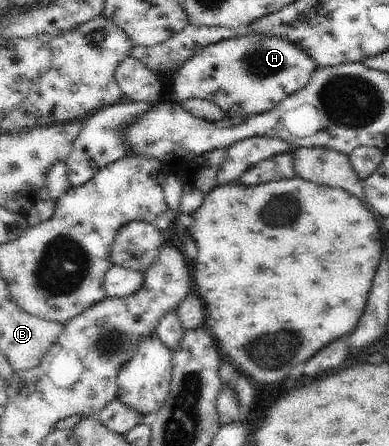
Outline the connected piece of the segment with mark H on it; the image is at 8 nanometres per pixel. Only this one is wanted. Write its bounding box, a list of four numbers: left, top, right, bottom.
[171,33,318,119]

